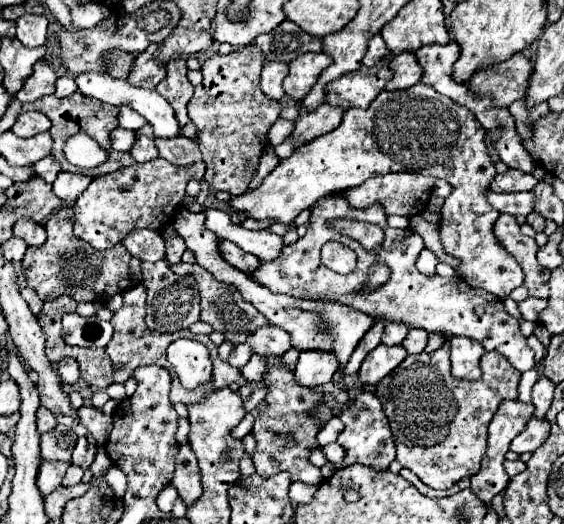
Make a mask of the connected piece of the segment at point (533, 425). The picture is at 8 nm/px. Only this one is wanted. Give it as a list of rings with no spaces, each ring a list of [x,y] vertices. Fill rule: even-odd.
[[[532,417],[528,421],[526,429],[518,437],[514,437],[514,441],[510,443],[510,451],[518,453],[518,455],[526,453],[526,451],[532,453],[538,445],[544,443],[546,437],[548,437],[548,423],[546,423],[546,419]]]

